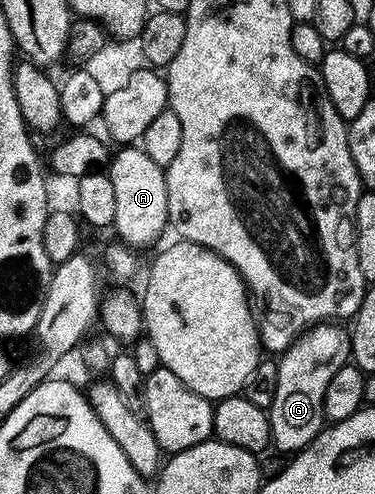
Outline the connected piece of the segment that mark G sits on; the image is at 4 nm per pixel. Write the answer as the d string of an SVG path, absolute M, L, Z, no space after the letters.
M327 321L321 325L310 328L306 334L301 335L291 347L277 360L278 380L274 383L274 400L268 403L268 414L272 425L273 446L287 451L287 456L293 457L299 451L305 451L316 441L316 437L322 434L327 426L326 398L328 397L328 385L332 385L332 377L340 373L351 362L351 332L346 331L342 325L335 325Z

